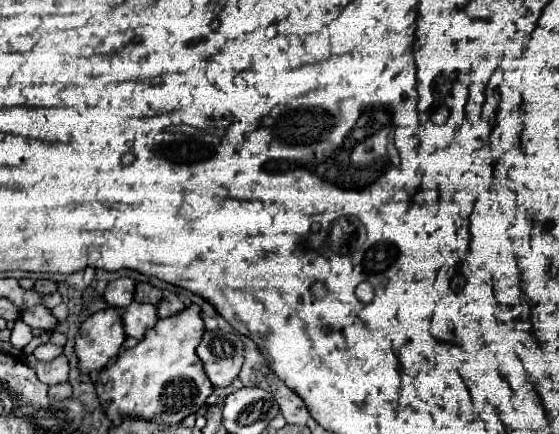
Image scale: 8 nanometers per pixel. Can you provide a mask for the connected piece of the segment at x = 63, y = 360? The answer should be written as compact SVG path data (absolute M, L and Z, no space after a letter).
M33 355L25 357L25 363L29 363L35 371L37 377L45 383L45 385L59 385L59 383L67 383L67 373L69 373L69 363L65 355L59 355L57 359L49 361L49 363L39 363L35 361Z

